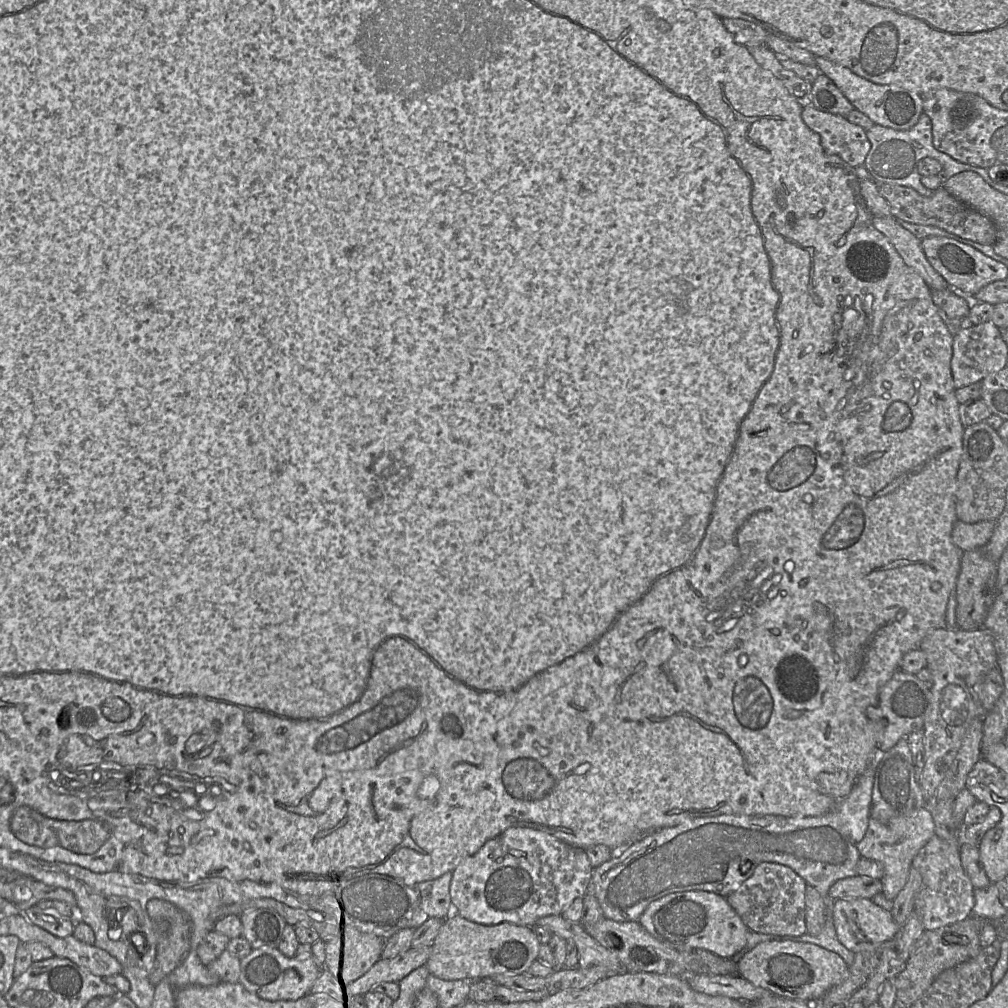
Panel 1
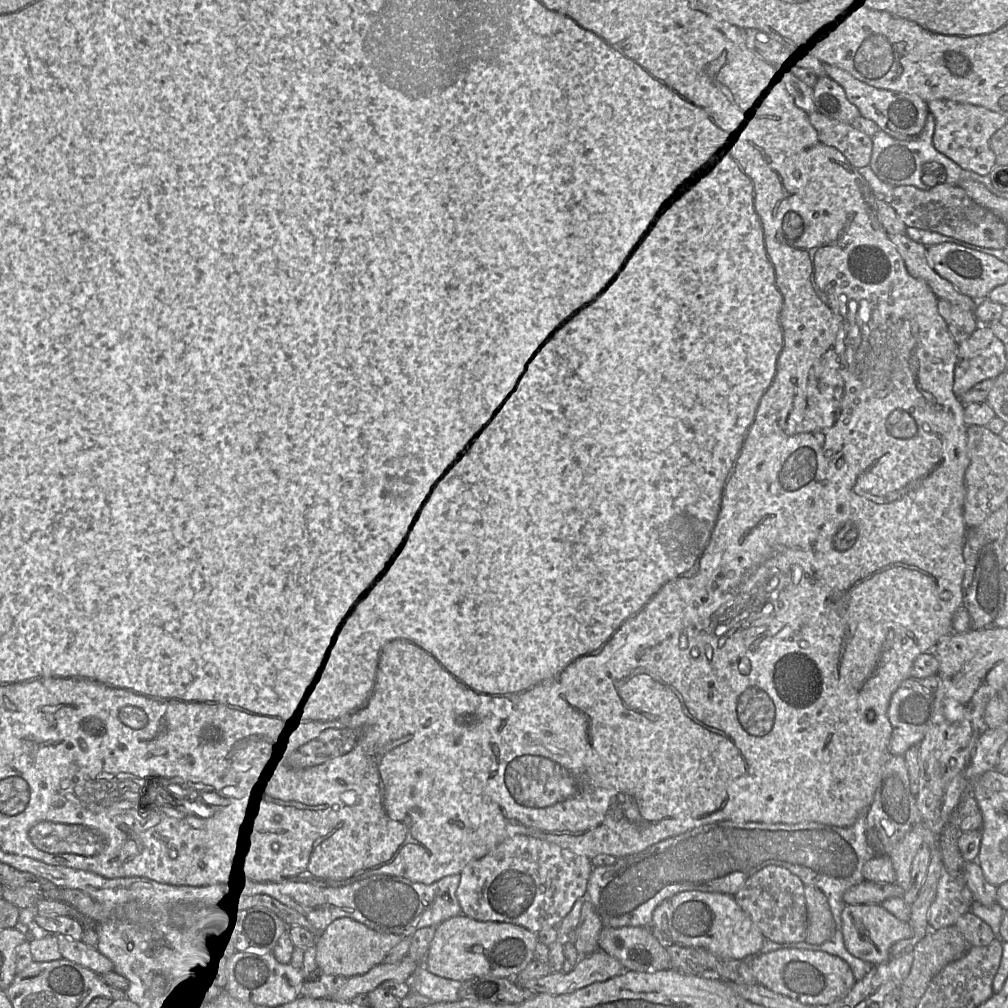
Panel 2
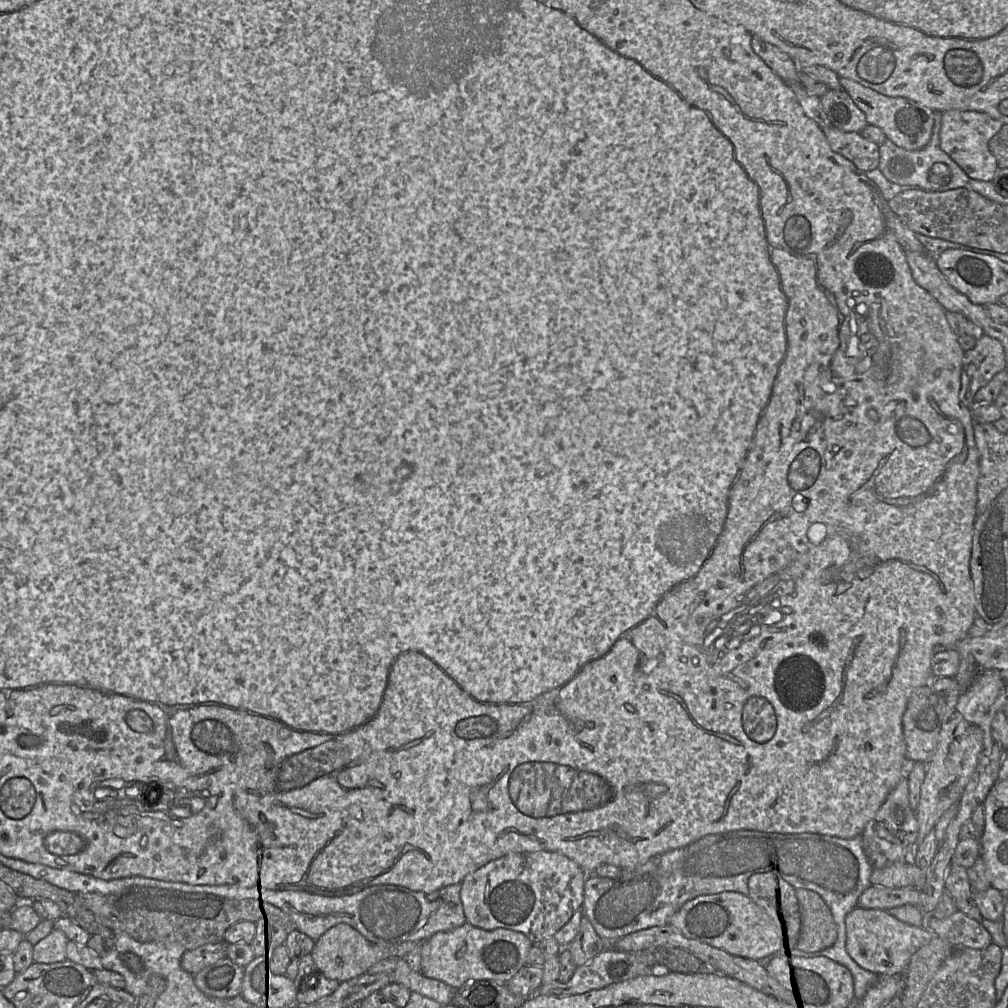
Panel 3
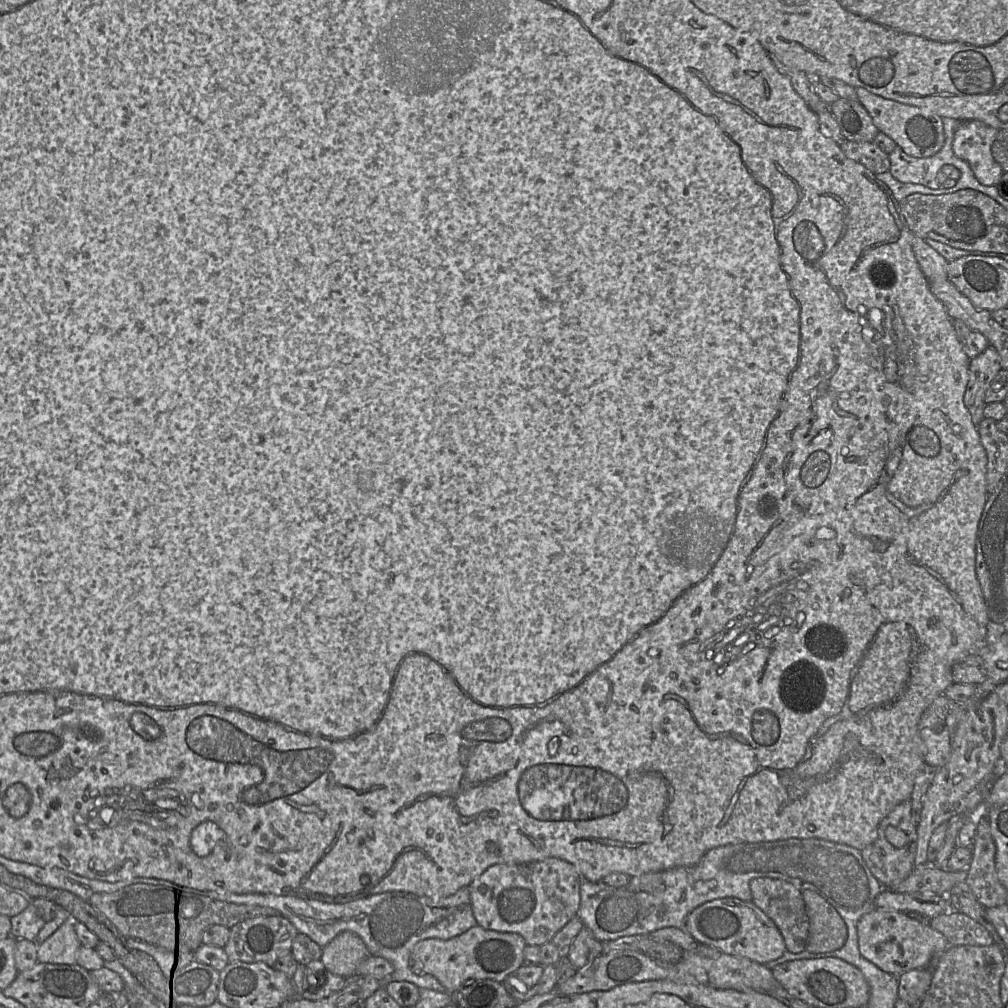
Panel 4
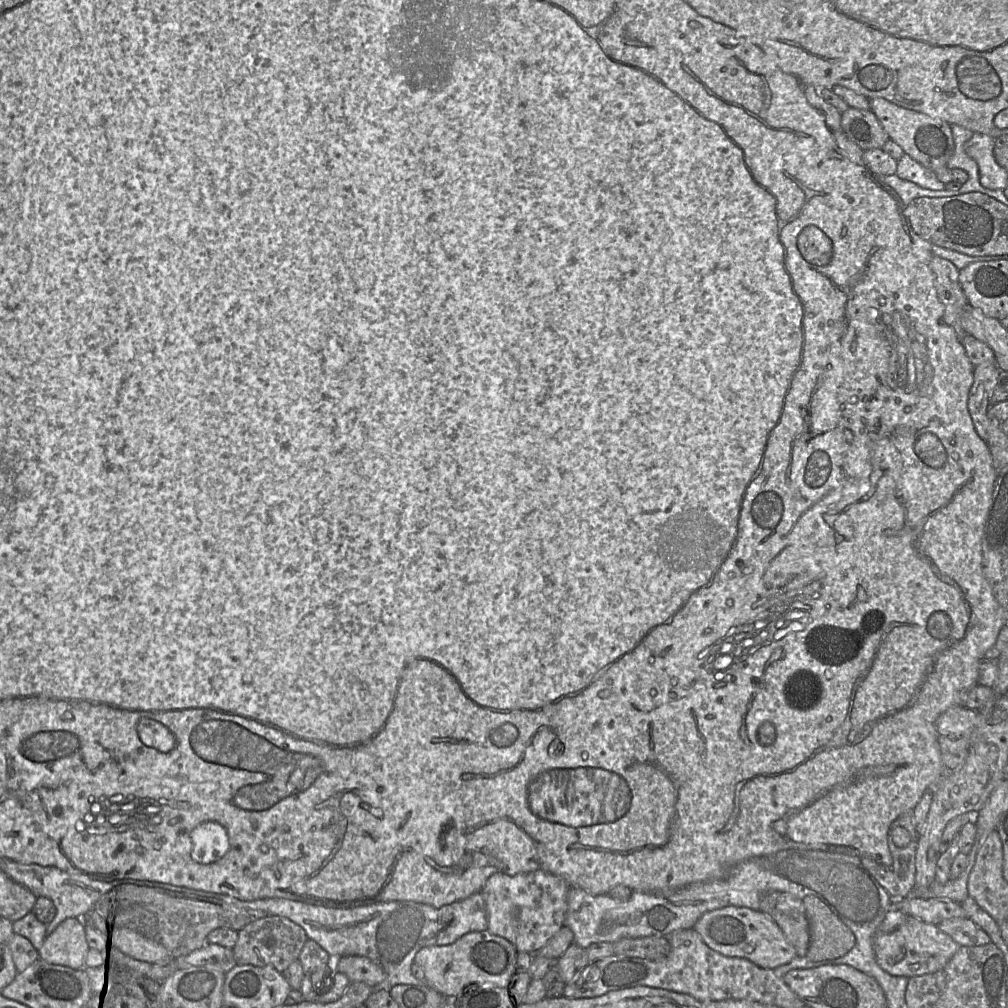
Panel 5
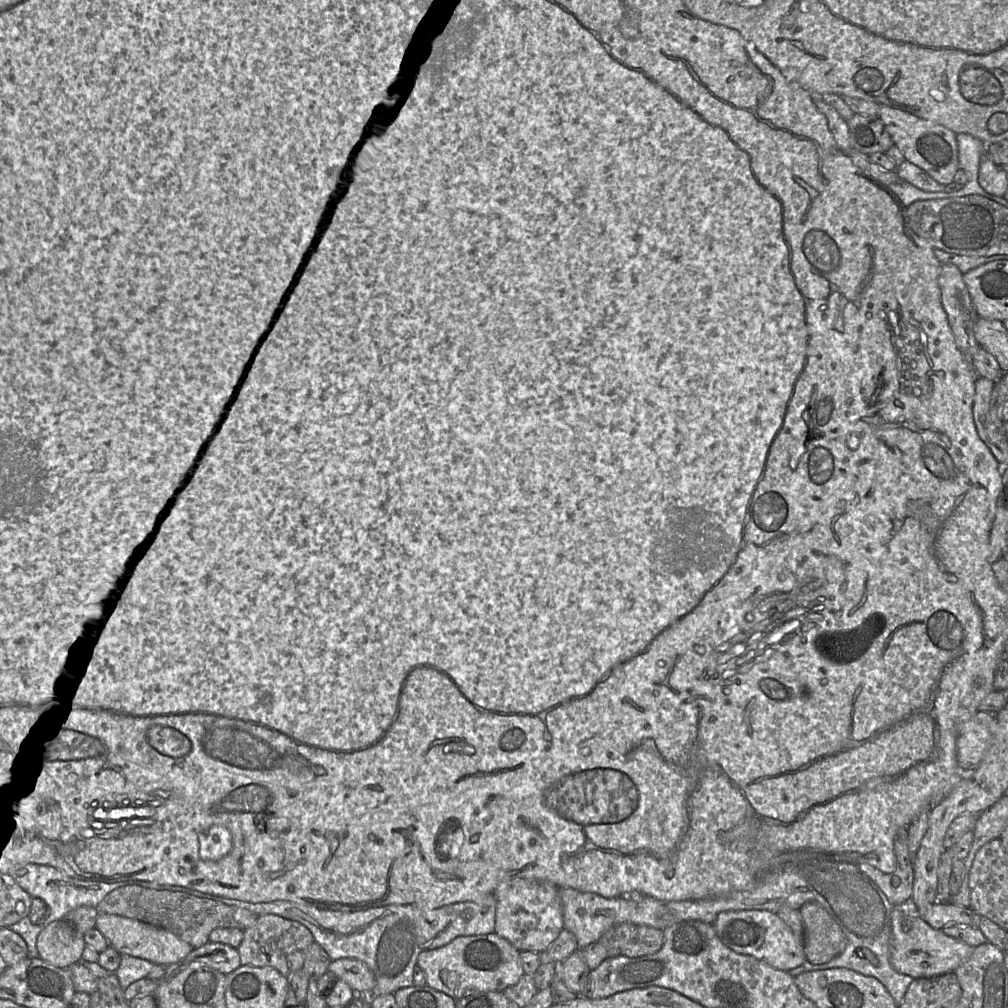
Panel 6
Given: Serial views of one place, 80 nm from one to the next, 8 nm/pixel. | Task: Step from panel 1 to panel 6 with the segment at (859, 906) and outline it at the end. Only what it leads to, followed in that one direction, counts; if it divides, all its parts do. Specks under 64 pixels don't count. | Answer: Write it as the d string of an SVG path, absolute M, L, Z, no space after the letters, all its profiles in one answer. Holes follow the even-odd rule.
M912 900L893 906L891 913L892 946L890 962L899 973L912 978L932 978L954 971L968 960L974 947L946 935L925 922Z

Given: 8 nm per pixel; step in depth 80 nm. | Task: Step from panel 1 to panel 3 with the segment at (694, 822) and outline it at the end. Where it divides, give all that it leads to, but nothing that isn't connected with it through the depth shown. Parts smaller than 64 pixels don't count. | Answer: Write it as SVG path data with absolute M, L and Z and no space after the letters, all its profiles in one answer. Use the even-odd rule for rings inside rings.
M736 830L710 834L685 847L654 856L632 870L622 870L622 875L618 879L600 877L595 873L589 874L584 883L584 900L581 909L597 934L607 943L613 943L633 932L668 924L684 903L697 896L730 891L747 895L748 880L752 875L783 874L790 878L798 889L809 889L818 893L829 906L837 925L837 939L831 947L811 953L825 956L847 967L854 978L854 1000L861 1000L868 989L876 983L878 974L861 967L847 952L846 916L858 907L860 895L872 885L872 870L873 867L862 847L862 836L844 839L814 833Z

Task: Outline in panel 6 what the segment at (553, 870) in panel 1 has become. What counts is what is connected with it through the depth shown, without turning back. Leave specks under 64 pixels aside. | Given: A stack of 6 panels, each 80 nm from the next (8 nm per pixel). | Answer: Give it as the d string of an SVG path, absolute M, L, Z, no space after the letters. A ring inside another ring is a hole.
M514 878L501 882L493 895L496 899L494 932L519 951L541 953L564 929L559 887L550 882Z

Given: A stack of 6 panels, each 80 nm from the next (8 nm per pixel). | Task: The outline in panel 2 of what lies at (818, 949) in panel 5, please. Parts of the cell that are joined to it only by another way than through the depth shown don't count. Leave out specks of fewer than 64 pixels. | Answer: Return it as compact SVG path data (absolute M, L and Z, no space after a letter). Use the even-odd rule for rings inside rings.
M805 886L808 934L806 942L820 945L832 938L835 921L825 894L817 887Z

